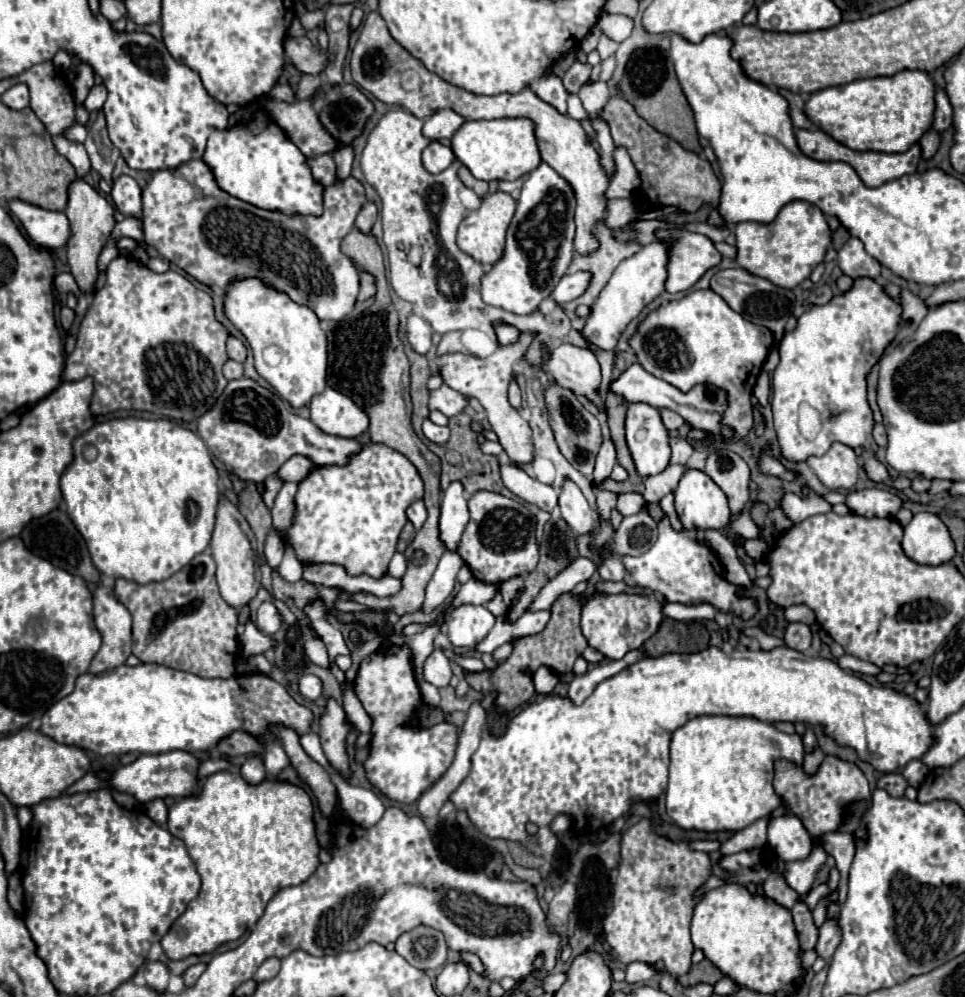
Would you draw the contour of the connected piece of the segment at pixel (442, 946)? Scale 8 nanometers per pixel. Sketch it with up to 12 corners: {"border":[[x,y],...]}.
{"border":[[417,926],[395,942],[411,966],[441,968],[445,936]]}

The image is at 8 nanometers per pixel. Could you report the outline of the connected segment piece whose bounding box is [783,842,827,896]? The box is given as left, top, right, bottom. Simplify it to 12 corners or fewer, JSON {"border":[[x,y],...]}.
{"border":[[815,842],[807,860],[785,864],[783,876],[807,896],[827,852]]}

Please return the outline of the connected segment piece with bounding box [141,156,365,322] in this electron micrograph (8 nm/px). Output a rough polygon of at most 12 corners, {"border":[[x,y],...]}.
{"border":[[307,158],[321,216],[267,212],[203,160],[143,190],[145,244],[205,286],[243,276],[343,320],[365,190]]}

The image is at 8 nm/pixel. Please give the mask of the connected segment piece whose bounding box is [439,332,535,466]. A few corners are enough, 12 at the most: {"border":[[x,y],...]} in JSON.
{"border":[[534,338],[487,358],[439,358],[445,384],[487,410],[507,456],[531,464],[527,420],[509,404],[507,388]]}

